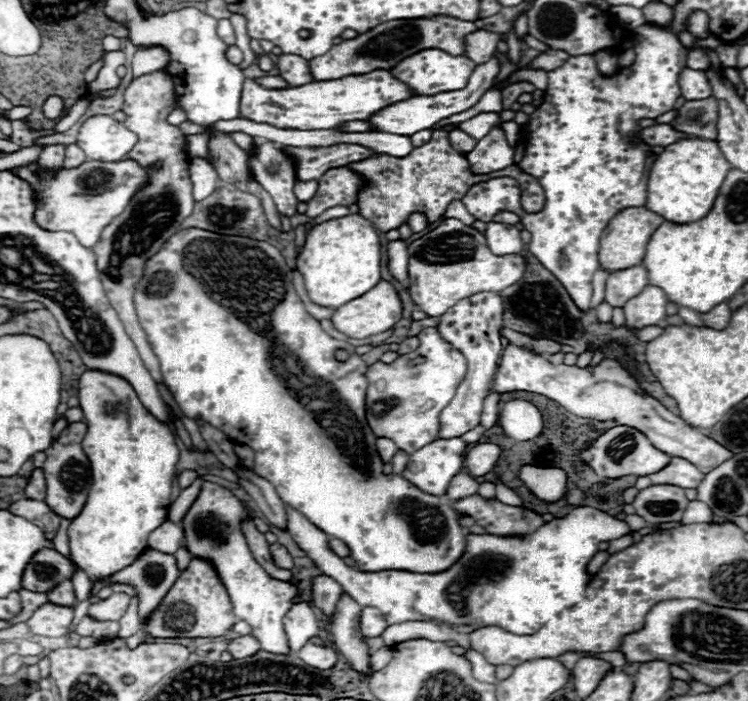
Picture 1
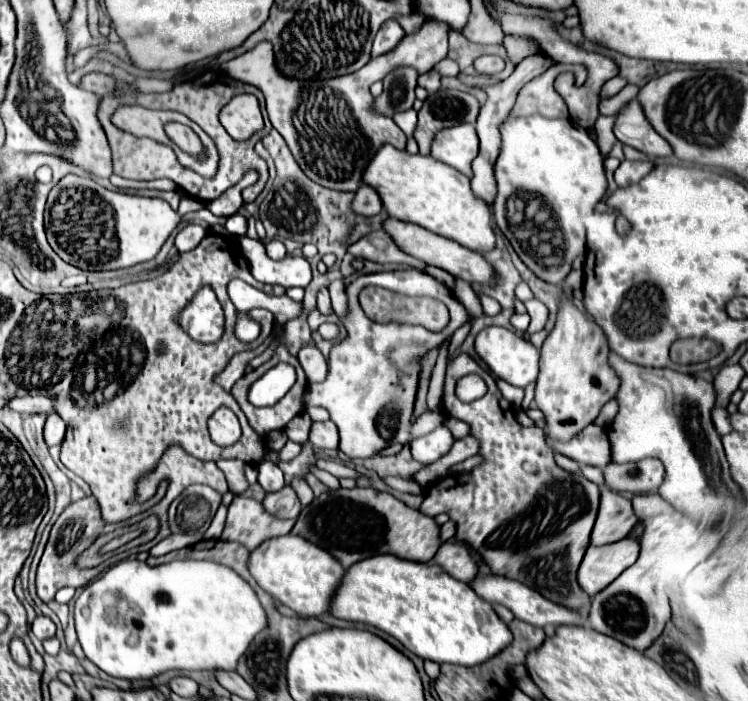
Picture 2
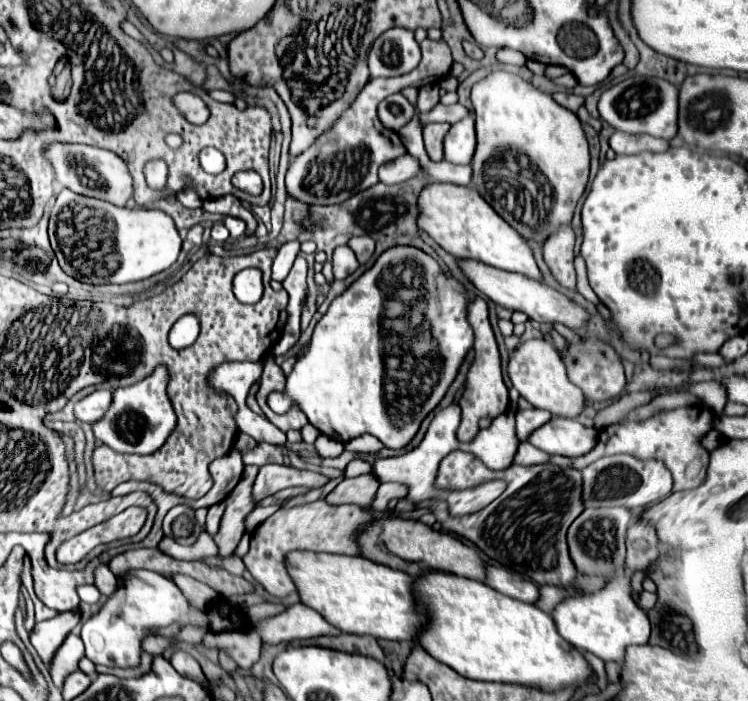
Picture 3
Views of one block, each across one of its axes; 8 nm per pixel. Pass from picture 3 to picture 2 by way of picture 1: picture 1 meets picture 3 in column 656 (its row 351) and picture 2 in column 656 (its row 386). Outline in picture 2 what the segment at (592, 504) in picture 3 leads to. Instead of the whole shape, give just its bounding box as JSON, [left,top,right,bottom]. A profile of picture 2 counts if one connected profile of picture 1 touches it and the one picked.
[604,458,664,494]

